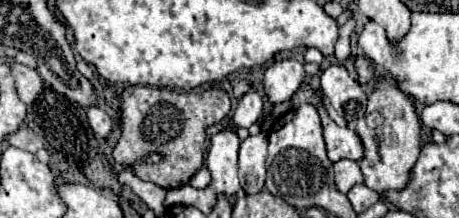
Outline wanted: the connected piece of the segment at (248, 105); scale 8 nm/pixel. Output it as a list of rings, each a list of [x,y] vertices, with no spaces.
[[[249,91],[239,99],[231,125],[251,127],[253,123],[259,123],[261,119],[263,119],[263,95],[257,91]]]

